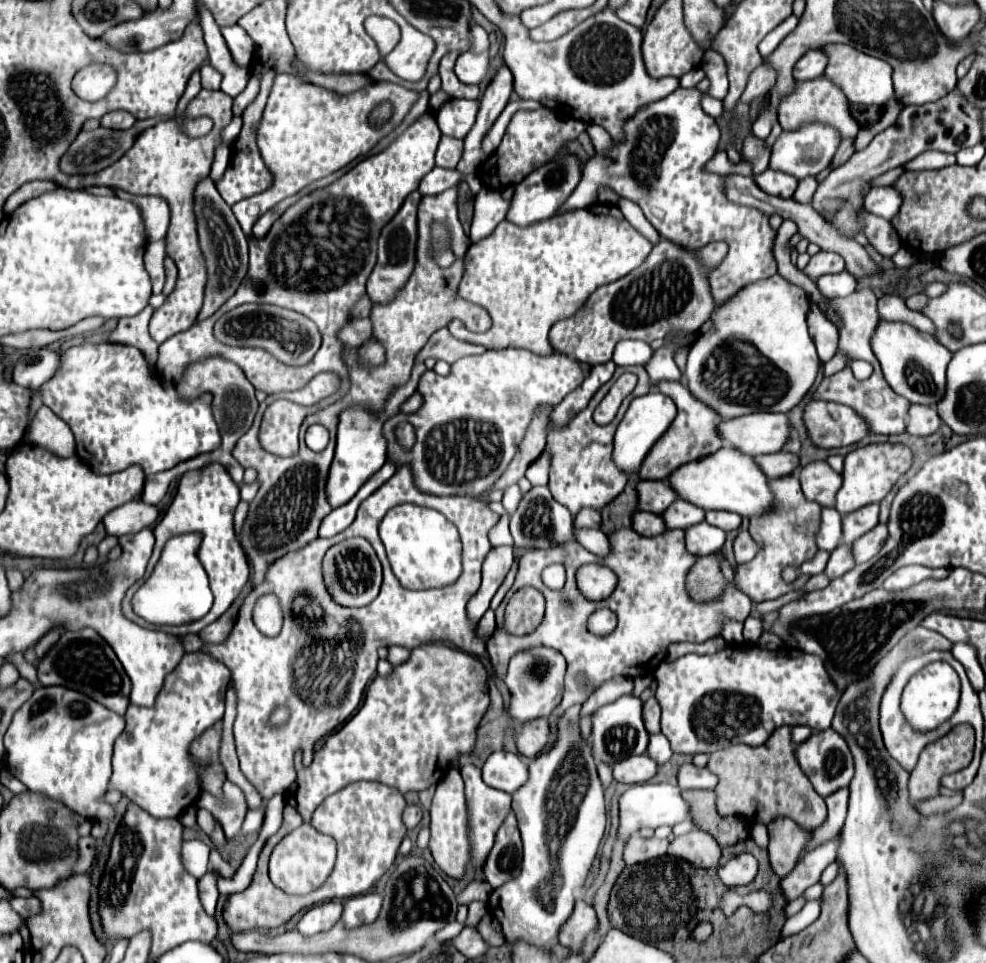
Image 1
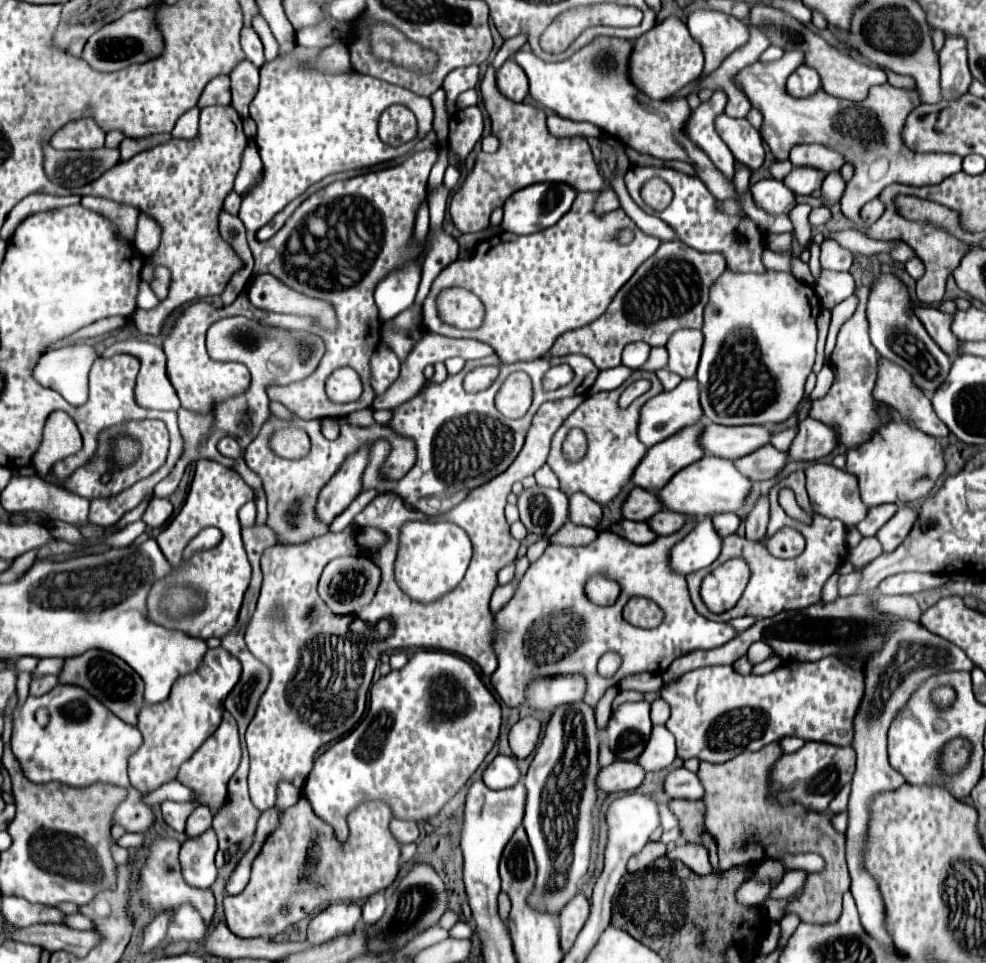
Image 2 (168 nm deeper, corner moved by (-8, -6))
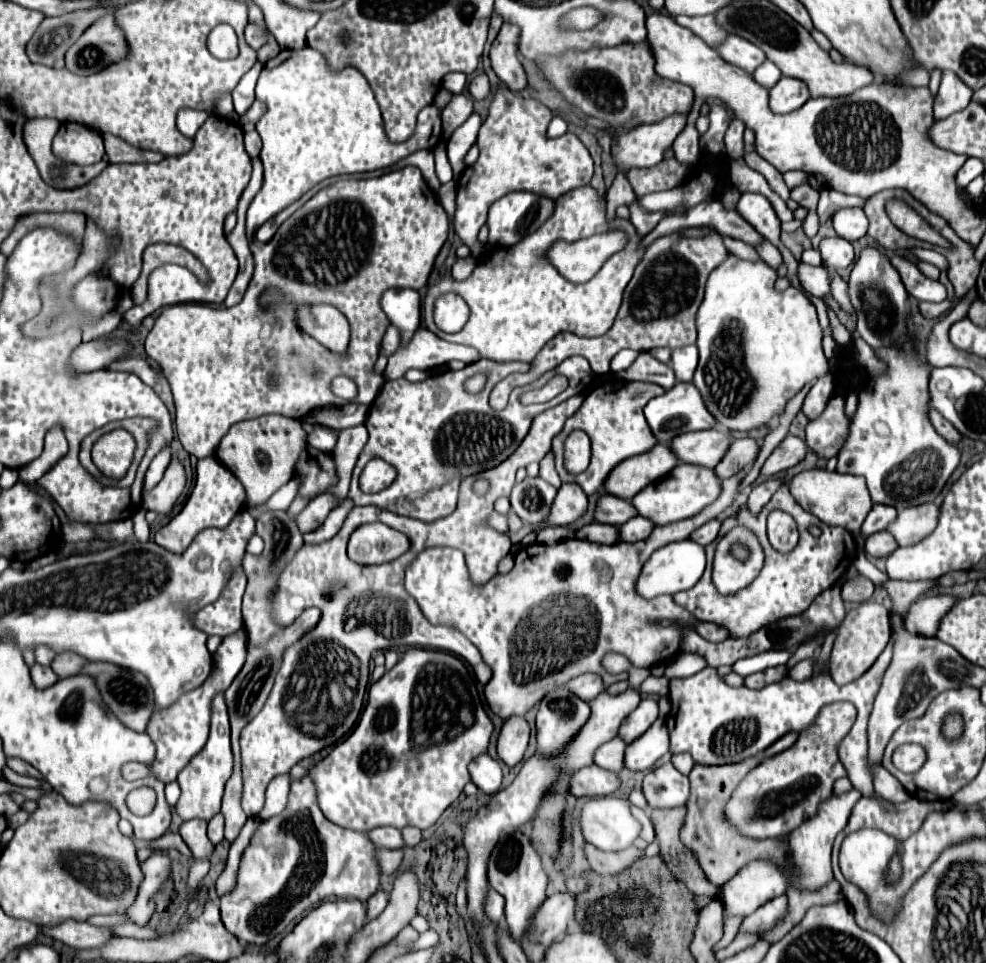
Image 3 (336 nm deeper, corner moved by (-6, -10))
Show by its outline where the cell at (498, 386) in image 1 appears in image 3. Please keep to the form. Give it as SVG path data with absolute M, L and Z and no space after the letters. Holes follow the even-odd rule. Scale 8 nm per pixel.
M568 357L552 371L544 373L536 383L524 385L512 391L508 407L504 411L494 411L488 405L488 395L492 387L502 381L506 375L514 371L530 371L530 365L526 363L496 363L490 359L480 359L472 365L466 365L460 371L444 371L440 375L432 375L426 381L410 383L406 379L386 381L370 405L370 415L366 421L366 429L370 433L370 439L366 447L362 449L356 467L352 471L352 483L348 491L348 499L352 499L356 505L376 505L384 507L396 515L404 515L424 522L432 522L451 514L457 506L460 481L466 475L478 475L482 471L488 471L490 467L496 467L498 463L506 461L522 443L526 437L532 419L578 395L584 393L592 381L594 371L590 369L588 361L584 357ZM474 373L488 373L488 383L482 393L468 395L462 387L462 383L472 377ZM554 375L566 375L568 377L568 389L562 391L558 397L554 397L550 403L540 405L522 405L520 395L524 391L542 387L550 377ZM380 457L396 467L398 477L396 481L374 495L366 495L358 487L358 477L364 469L364 465Z

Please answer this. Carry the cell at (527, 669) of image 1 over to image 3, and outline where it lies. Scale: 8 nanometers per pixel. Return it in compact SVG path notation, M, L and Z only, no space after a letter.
M584 673L584 675L578 675L574 679L570 679L566 683L566 687L578 695L582 701L592 701L598 693L604 691L604 685L602 685L602 679L594 673Z

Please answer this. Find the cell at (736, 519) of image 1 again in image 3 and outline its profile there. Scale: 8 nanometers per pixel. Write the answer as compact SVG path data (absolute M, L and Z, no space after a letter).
M714 519L714 521L702 525L698 531L694 531L694 535L690 535L690 539L694 539L694 541L700 543L700 545L708 545L708 543L712 543L712 541L718 539L720 527L722 527L722 521Z

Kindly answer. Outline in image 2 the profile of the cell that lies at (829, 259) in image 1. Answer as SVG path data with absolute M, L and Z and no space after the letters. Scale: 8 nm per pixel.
M824 239L822 243L822 255L820 255L820 265L822 269L832 269L832 271L848 271L852 265L852 251L836 243L834 239Z

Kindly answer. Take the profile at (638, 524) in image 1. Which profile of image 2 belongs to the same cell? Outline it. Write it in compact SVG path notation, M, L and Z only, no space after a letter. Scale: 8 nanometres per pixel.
M622 519L622 521L614 523L614 525L610 525L608 531L616 533L616 535L622 535L624 539L628 539L632 543L640 543L640 545L650 543L652 539L656 539L656 535L646 527L646 523L638 523L638 521Z

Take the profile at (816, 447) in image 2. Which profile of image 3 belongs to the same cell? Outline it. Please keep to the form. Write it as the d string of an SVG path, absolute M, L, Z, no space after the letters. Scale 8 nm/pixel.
M786 435L786 439L774 449L774 453L766 459L762 467L762 475L776 475L780 471L786 471L794 465L798 465L808 453L808 445L804 439Z

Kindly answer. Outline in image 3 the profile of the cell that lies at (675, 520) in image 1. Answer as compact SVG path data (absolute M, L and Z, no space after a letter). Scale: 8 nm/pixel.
M634 517L634 519L630 519L630 523L624 523L620 527L620 535L622 535L622 541L634 543L634 541L646 539L650 535L650 531L654 531L654 527L656 525L650 519L646 519L646 517Z

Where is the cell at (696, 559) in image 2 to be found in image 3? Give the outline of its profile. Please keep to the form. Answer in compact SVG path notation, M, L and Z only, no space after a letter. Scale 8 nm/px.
M692 539L670 543L654 551L652 557L646 561L646 567L638 577L638 593L646 599L652 599L658 595L676 595L678 591L686 591L694 587L702 577L704 567L706 567L706 551L700 543L692 543Z

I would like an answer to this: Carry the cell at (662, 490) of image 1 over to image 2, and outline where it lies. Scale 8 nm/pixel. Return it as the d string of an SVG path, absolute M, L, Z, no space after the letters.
M634 487L628 493L626 501L622 503L622 517L630 519L630 521L646 521L660 509L662 509L662 503L656 493Z

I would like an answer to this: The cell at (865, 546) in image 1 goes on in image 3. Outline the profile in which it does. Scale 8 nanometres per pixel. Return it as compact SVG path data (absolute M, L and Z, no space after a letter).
M924 503L916 507L906 507L898 511L896 521L888 527L894 535L898 547L910 547L924 539L938 521L938 505L936 503Z

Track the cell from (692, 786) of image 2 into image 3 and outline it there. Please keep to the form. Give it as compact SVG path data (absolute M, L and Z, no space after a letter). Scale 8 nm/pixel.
M668 763L644 777L642 793L650 807L684 807L690 797L690 783L686 775Z

